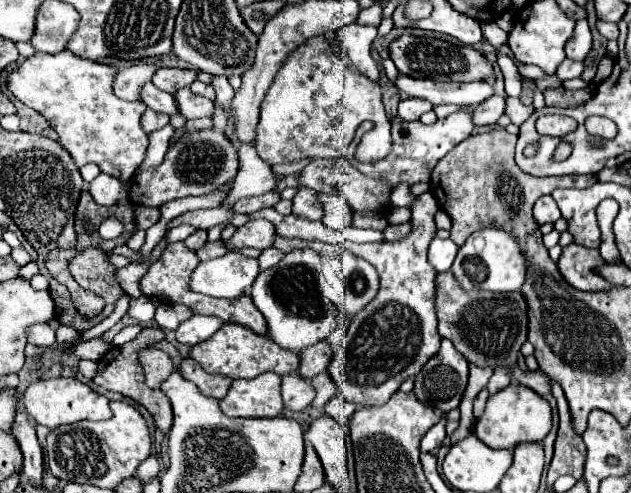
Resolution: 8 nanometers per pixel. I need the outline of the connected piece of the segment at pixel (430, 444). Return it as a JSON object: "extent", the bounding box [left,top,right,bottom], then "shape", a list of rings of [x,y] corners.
{"extent":[421,413,446,452],"shape":[[[443,413],[439,424],[435,424],[433,428],[427,430],[427,434],[421,440],[421,452],[433,452],[443,444],[445,438],[446,413]]]}

